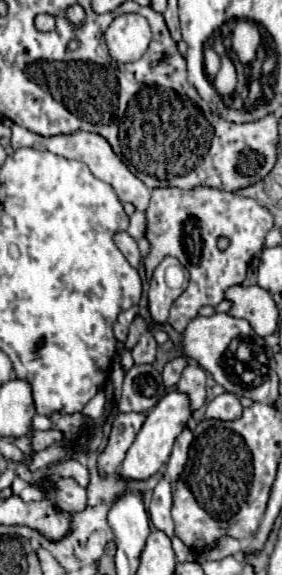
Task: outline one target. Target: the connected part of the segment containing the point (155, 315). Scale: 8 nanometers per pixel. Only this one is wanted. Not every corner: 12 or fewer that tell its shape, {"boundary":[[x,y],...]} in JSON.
{"boundary":[[164,258],[150,280],[148,308],[154,324],[166,324],[172,302],[182,294],[166,282],[166,270],[180,266]]}

